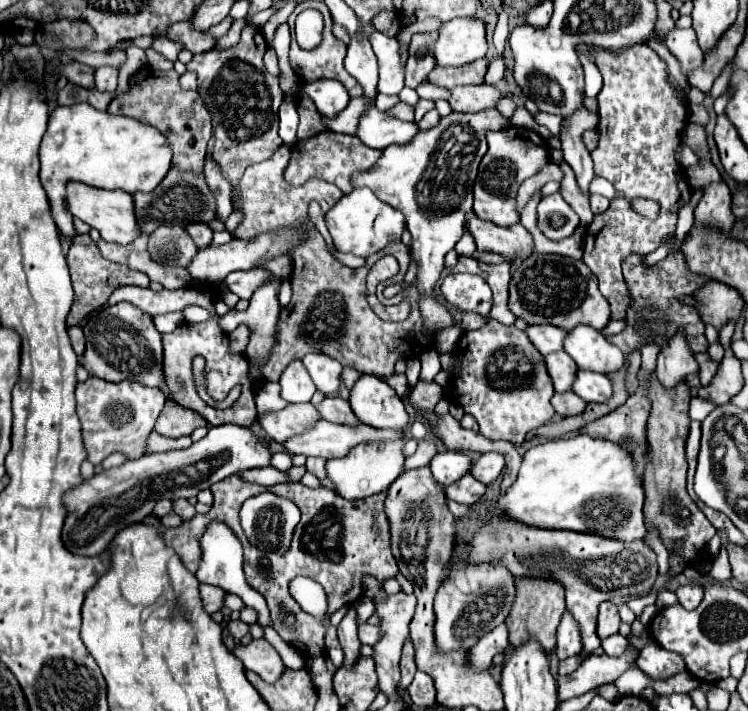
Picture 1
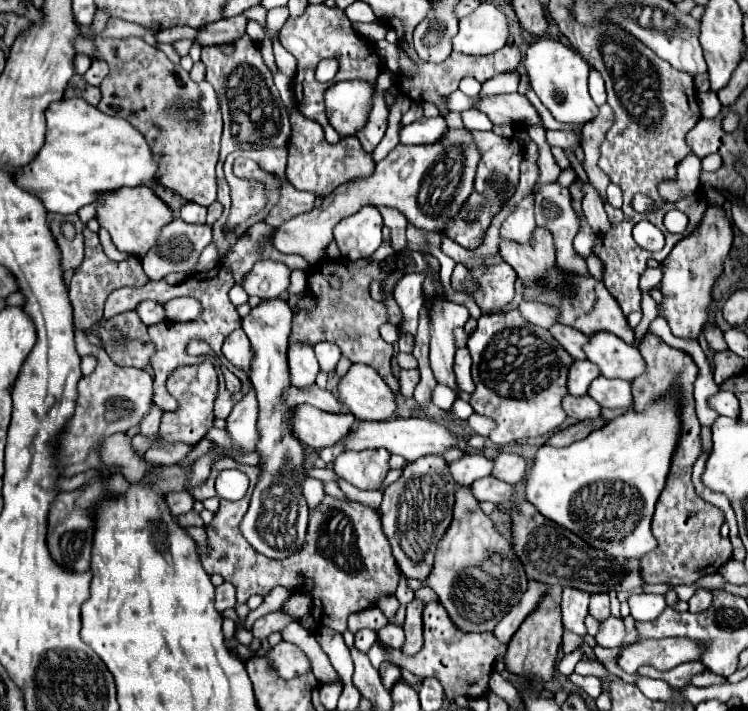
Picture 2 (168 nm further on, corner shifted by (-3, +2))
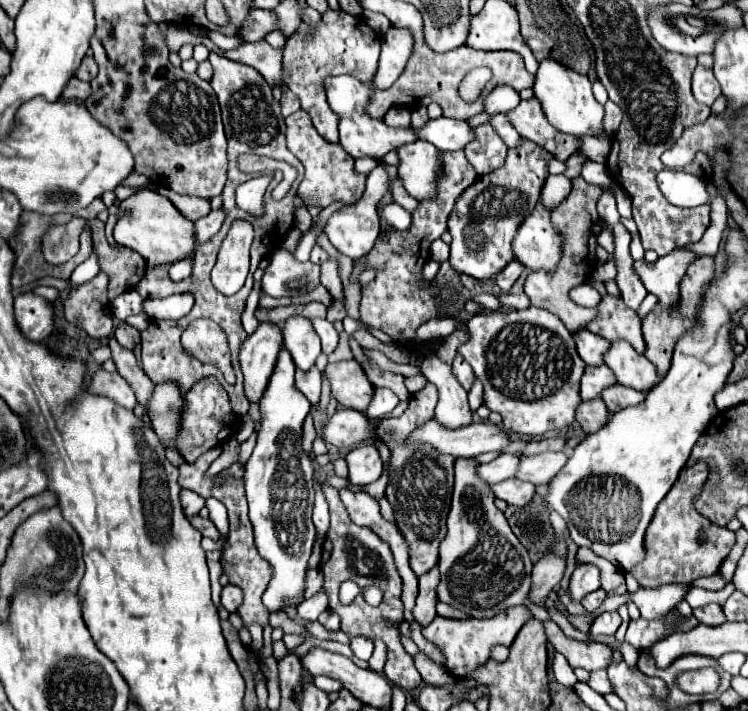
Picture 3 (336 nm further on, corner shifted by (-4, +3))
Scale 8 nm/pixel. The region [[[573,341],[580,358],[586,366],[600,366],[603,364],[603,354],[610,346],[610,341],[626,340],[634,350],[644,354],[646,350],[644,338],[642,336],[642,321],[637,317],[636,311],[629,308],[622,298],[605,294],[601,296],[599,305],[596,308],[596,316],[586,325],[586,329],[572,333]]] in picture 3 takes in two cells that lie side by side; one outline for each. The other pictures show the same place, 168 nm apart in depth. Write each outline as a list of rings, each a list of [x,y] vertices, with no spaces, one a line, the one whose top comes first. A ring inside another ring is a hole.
[[[605,294],[596,308],[596,316],[586,329],[608,341],[626,340],[634,350],[644,354],[646,350],[642,336],[642,321],[636,311],[629,308],[622,298]]]
[[[587,329],[575,331],[572,333],[572,337],[576,344],[576,350],[586,366],[600,366],[604,363],[603,354],[610,346],[610,341]]]

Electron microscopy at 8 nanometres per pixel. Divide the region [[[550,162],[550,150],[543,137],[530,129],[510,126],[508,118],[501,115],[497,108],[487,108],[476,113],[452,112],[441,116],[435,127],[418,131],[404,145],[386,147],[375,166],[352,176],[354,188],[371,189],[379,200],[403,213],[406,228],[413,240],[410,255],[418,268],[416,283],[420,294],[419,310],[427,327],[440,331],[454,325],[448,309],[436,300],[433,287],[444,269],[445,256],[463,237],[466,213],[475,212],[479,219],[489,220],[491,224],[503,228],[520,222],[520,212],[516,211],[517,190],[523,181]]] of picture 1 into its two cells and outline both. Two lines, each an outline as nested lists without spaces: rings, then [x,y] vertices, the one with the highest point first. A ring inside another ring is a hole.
[[[497,108],[476,113],[452,112],[441,116],[435,127],[418,131],[406,144],[386,147],[375,166],[352,176],[354,188],[371,189],[379,200],[403,213],[406,228],[413,240],[410,255],[418,268],[419,310],[426,326],[436,331],[454,325],[448,309],[436,300],[433,287],[444,269],[445,256],[463,237],[466,213],[472,212],[473,184],[481,159],[488,149],[486,133],[509,126],[510,121]]]
[[[509,126],[500,131],[489,131],[486,140],[488,149],[473,184],[472,212],[479,219],[506,228],[520,222],[520,212],[516,211],[517,190],[528,177],[550,164],[550,150],[543,137],[524,127]]]

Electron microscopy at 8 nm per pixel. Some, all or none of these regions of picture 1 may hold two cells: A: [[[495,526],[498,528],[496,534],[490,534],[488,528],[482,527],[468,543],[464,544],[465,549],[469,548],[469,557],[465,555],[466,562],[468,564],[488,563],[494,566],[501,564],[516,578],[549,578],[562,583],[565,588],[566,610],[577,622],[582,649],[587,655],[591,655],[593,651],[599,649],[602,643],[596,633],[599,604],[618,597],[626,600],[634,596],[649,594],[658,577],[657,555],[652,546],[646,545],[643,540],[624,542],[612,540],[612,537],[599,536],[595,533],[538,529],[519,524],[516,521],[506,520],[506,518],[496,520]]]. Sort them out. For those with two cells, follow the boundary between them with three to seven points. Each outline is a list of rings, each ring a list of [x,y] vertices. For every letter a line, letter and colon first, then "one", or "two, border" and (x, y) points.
A: one

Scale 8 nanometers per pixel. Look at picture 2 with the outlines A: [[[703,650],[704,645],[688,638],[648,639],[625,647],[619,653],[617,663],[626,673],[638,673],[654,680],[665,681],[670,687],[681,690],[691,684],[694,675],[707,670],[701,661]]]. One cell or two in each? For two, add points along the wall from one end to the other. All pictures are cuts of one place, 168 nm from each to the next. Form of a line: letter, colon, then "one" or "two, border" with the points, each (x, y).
A: two, border (700, 660), (681, 662), (668, 670), (657, 670), (653, 666), (643, 664), (637, 672)

